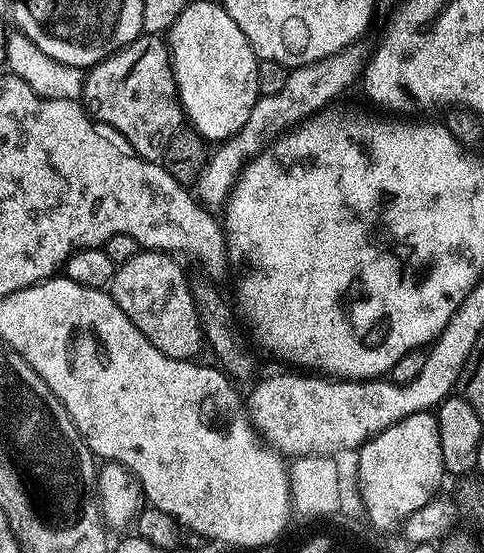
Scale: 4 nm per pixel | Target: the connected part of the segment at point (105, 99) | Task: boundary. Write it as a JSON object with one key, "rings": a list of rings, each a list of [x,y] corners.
{"rings":[[[144,33],[122,51],[116,51],[90,68],[83,81],[81,102],[92,119],[117,129],[117,133],[121,133],[125,141],[129,141],[129,145],[142,159],[162,160],[169,141],[185,123],[183,107],[179,104],[175,74],[171,68],[171,53],[168,44],[157,35]]]}

